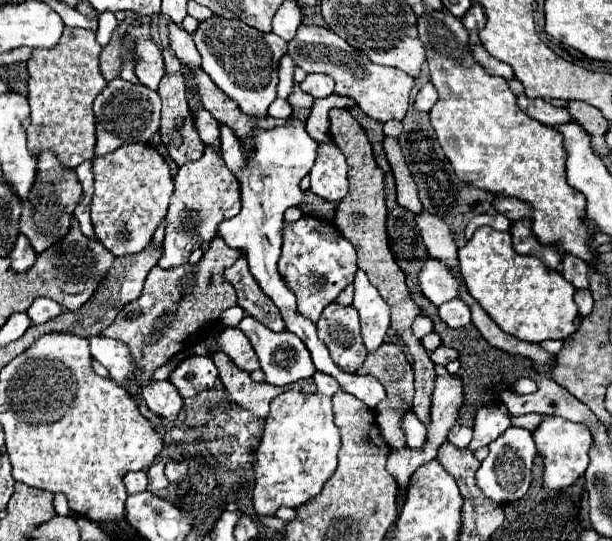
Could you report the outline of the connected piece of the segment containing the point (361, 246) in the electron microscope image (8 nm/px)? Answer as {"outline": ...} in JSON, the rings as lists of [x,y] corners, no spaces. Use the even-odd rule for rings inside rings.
{"outline":[[[338,108],[330,110],[330,132],[332,132],[334,142],[338,144],[338,148],[346,156],[346,164],[350,168],[348,170],[350,192],[338,204],[334,224],[336,224],[338,232],[356,248],[356,252],[358,252],[358,268],[368,274],[370,282],[378,288],[380,296],[392,308],[392,328],[400,334],[400,338],[406,342],[408,352],[412,354],[412,368],[414,368],[414,374],[416,374],[416,380],[414,380],[414,388],[416,388],[416,394],[414,394],[414,414],[416,414],[416,418],[424,426],[428,426],[430,424],[430,398],[432,398],[432,390],[434,390],[436,372],[434,372],[434,362],[428,358],[426,348],[412,334],[410,326],[412,326],[414,318],[420,314],[420,308],[410,298],[408,288],[406,288],[406,280],[404,280],[404,272],[398,268],[390,248],[388,248],[386,204],[384,204],[384,172],[378,168],[378,164],[374,160],[372,146],[368,142],[366,132],[350,116],[348,110],[338,110]]]}

